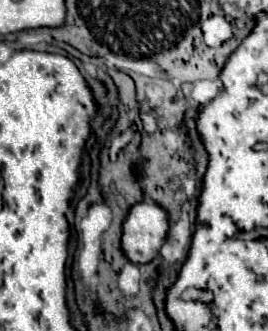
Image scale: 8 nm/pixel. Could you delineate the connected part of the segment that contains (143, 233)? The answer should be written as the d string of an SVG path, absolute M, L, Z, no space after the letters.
M137 203L123 225L121 247L129 261L151 263L167 243L167 235L169 225L165 209L153 203Z

